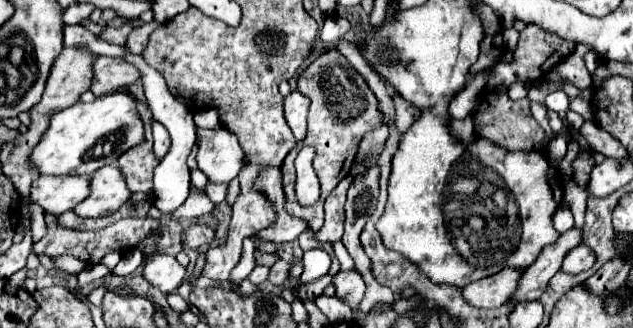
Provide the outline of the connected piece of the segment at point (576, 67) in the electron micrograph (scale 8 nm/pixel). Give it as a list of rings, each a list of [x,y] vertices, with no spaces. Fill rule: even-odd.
[[[579,47],[575,49],[575,53],[571,53],[567,59],[559,61],[553,71],[565,79],[569,79],[573,85],[577,85],[579,89],[587,89],[591,87],[591,73],[587,71],[585,63],[583,63],[583,53],[587,53],[589,49]]]

